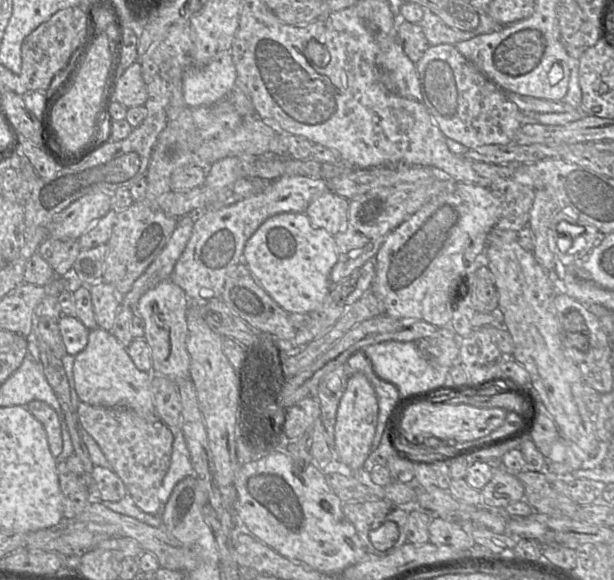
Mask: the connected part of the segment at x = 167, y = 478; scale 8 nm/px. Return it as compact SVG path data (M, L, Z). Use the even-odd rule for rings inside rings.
M180 428L174 429L174 440L170 466L163 478L158 491L161 505L166 505L174 487L184 478L194 475L194 469L190 459L184 435Z

